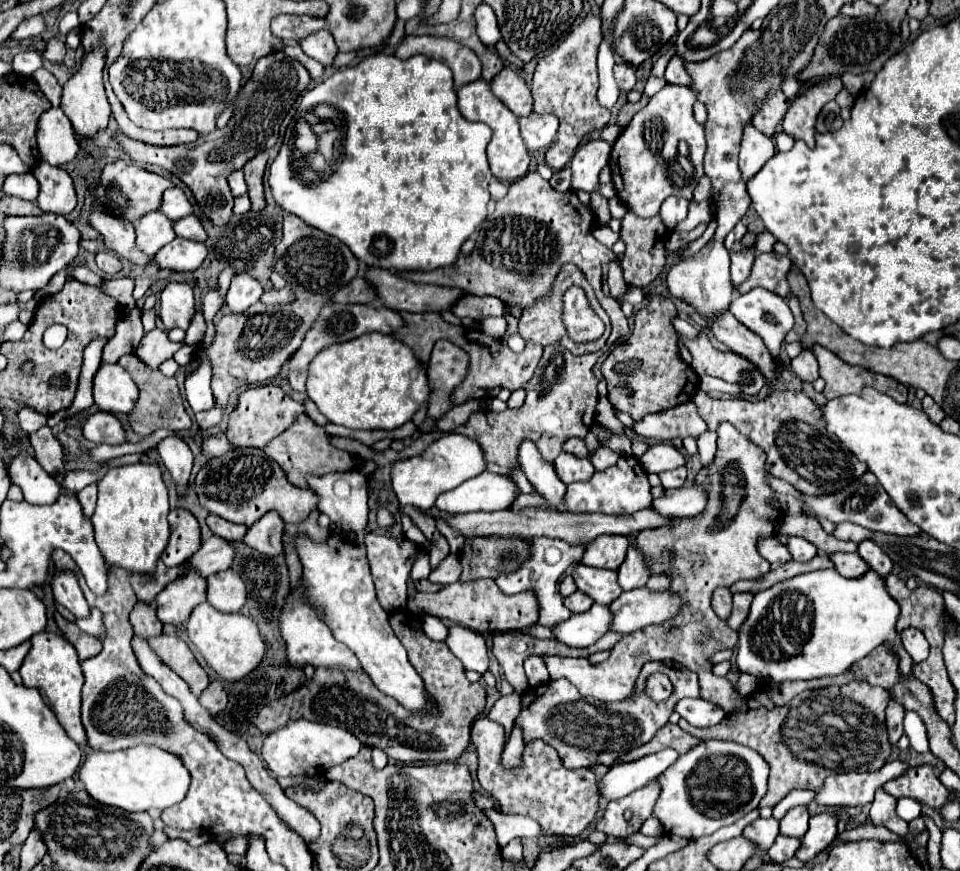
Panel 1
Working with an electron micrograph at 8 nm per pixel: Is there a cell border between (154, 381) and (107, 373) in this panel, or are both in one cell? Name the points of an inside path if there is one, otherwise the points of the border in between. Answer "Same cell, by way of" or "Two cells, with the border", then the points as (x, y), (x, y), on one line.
Two cells, with the border (118, 362), (126, 372), (130, 373), (139, 393), (135, 410), (129, 415)

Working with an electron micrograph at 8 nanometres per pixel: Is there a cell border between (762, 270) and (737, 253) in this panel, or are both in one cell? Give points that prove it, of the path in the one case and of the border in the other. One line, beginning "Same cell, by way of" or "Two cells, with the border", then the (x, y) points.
Two cells, with the border (736, 289), (737, 285), (743, 284), (750, 277), (751, 269), (755, 260), (755, 255)

